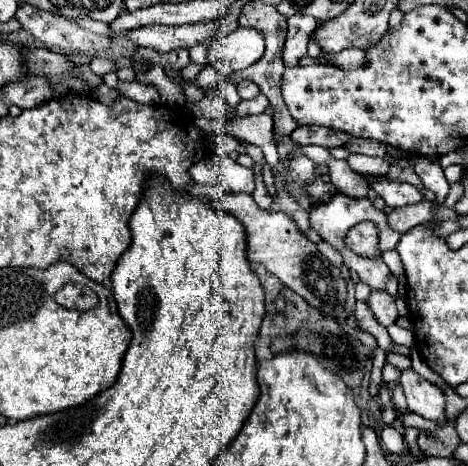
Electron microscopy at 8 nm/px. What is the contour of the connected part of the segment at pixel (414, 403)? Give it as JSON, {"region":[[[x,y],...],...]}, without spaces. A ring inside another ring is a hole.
{"region":[[[413,369],[401,371],[401,387],[407,397],[409,411],[433,423],[445,423],[445,395],[431,381],[423,379]]]}

